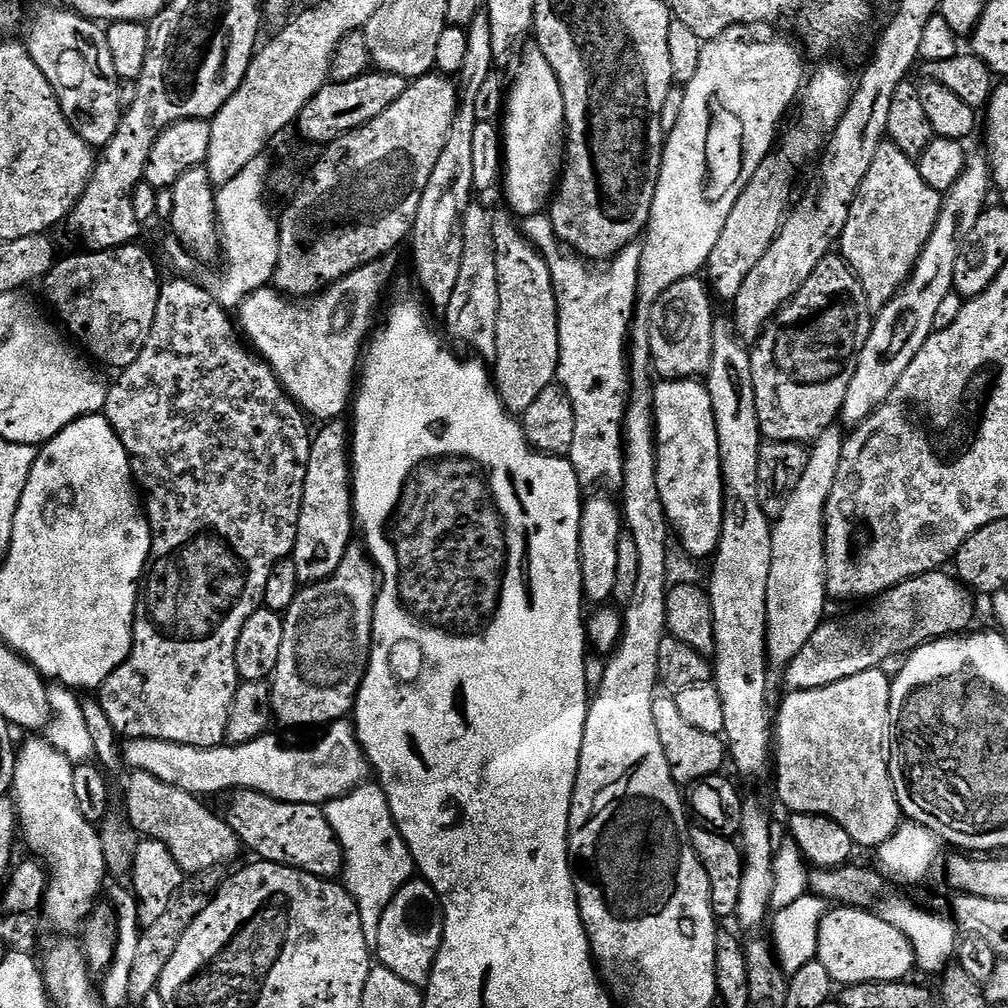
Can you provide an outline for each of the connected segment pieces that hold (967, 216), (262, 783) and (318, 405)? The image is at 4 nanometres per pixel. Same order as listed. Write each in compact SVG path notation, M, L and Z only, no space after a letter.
M969 155L961 176L943 197L938 222L918 262L912 268L912 277L885 308L875 313L866 346L862 346L862 354L858 358L858 370L854 370L850 390L846 390L846 402L840 411L840 420L843 423L857 426L870 418L872 411L882 406L894 386L898 386L898 378L906 374L906 366L914 362L914 354L922 350L922 346L932 335L937 307L947 295L954 292L954 262L958 262L962 242L966 234L974 230L974 222L978 222L978 218L984 213L989 203L988 188L990 192L992 187L989 161L985 157L983 160L980 156Z
M345 718L331 721L325 728L328 729L325 730L324 737L313 748L283 748L279 738L272 736L273 734L259 736L254 742L219 748L199 748L154 738L125 739L122 744L122 760L127 767L129 764L129 769L132 772L154 774L154 778L158 778L170 786L178 786L178 790L186 790L191 796L209 798L208 796L214 795L215 792L247 790L273 796L275 800L282 802L323 806L330 800L337 800L339 796L348 795L353 788L359 788L370 776L366 749L360 744L355 723L351 719Z
M381 258L354 270L311 298L289 299L275 287L265 286L249 292L240 303L239 331L248 335L247 343L272 368L280 387L309 417L331 422L349 411L362 364L362 349L373 331L372 319L384 283L395 272L392 258Z

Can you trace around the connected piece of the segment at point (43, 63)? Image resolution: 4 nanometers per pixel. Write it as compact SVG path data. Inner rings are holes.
M60 6L44 8L33 18L32 25L28 28L26 47L34 66L38 66L38 70L42 70L42 74L46 74L46 82L50 82L60 103L62 114L68 119L70 126L93 150L105 148L114 138L122 115L122 104L120 108L122 84L110 58L107 31L97 21L89 20L79 12L65 10Z

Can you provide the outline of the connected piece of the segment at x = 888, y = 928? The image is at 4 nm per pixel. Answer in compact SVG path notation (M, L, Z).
M834 906L821 918L818 930L817 952L815 959L826 966L830 978L837 985L847 986L860 983L894 983L907 981L911 972L917 967L915 952L911 943L890 922L886 922L880 914L865 910L860 906Z

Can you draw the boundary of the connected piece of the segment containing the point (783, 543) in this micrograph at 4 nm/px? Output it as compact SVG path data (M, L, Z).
M836 426L828 428L811 445L808 461L806 462L806 474L802 474L802 482L798 482L794 494L786 502L786 510L782 510L780 517L772 524L772 557L770 558L770 578L766 582L766 610L768 611L768 663L773 669L783 670L787 668L788 663L798 654L798 650L802 650L802 646L806 646L806 642L810 642L810 634L814 634L814 630L818 630L818 626L825 623L826 620L824 600L826 601L828 575L826 574L826 557L824 557L824 517L828 510L828 499L834 490L834 482L838 478L840 463L844 457L844 442L846 439L845 433L840 433L838 429L839 427Z

